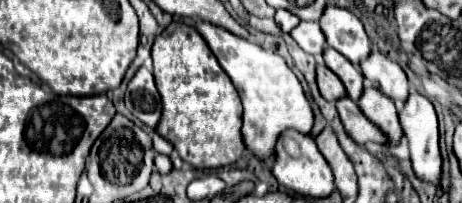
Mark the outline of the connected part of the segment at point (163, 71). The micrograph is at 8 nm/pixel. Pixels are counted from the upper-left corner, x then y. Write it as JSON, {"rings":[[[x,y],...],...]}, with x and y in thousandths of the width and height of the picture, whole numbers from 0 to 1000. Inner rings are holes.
{"rings":[[[372,108],[333,197],[329,296],[333,394],[351,483],[351,591],[338,650],[372,700],[390,778],[420,828],[506,808],[532,739],[519,660],[524,512],[429,148],[398,108]]]}

